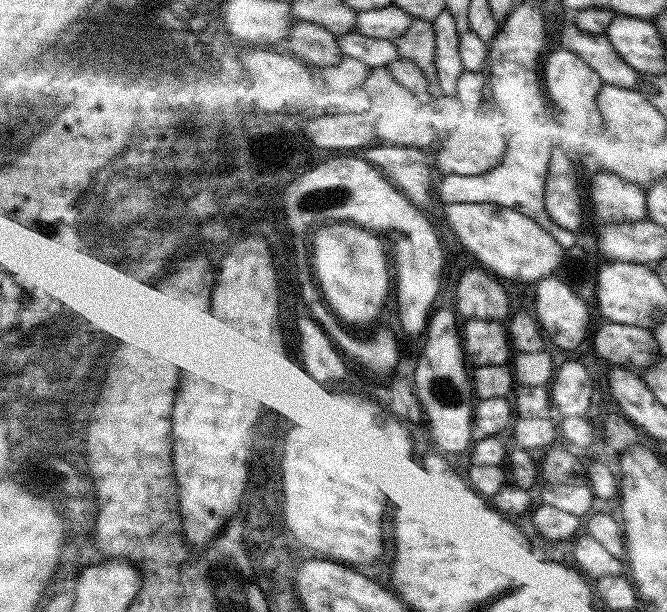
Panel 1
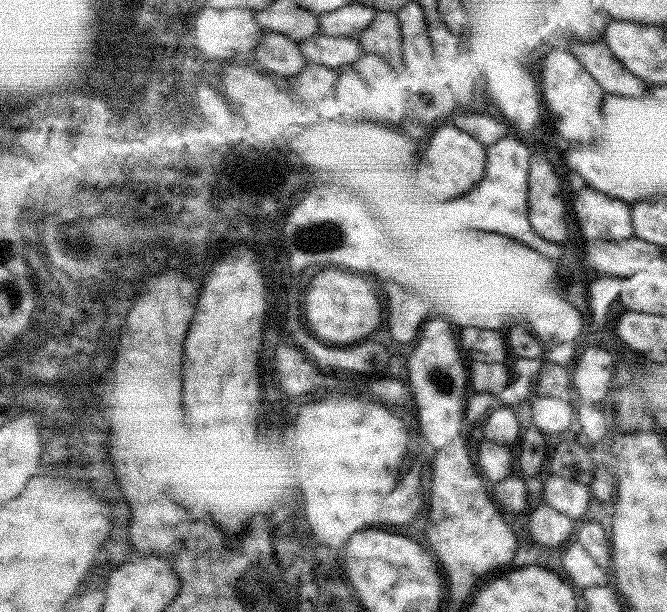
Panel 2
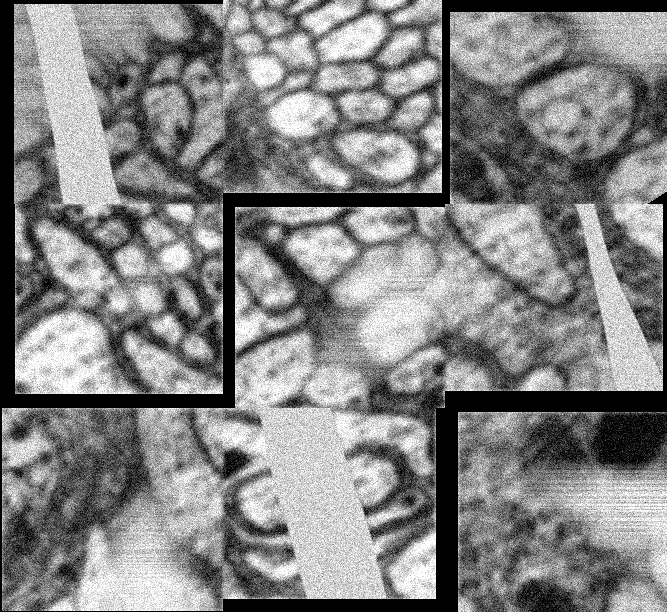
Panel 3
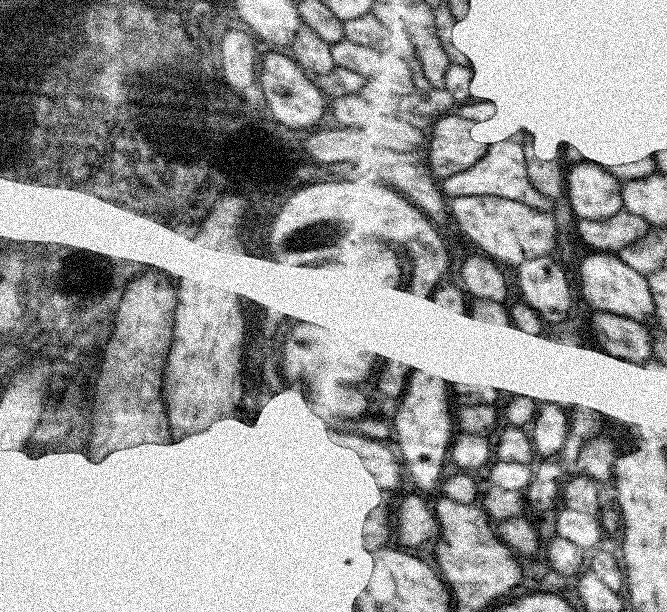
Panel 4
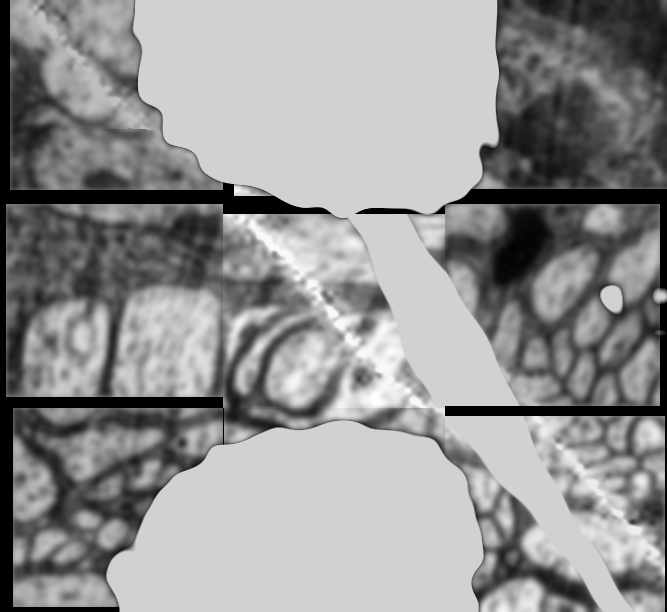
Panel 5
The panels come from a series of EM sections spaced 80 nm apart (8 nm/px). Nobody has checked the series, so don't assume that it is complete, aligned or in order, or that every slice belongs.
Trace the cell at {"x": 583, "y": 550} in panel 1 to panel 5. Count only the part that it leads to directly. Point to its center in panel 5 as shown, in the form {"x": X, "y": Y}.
{"x": 47, "y": 540}

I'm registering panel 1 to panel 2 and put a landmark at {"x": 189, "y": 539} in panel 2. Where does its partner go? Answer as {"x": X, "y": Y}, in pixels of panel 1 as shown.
{"x": 160, "y": 527}

